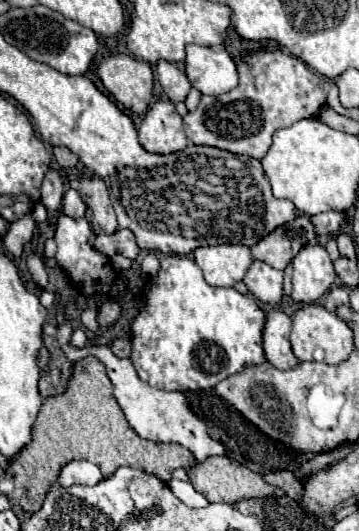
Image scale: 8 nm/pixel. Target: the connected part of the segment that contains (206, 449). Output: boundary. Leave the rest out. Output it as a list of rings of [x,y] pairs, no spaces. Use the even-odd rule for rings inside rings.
[[[62,321],[58,325],[58,343],[62,347],[62,351],[66,353],[66,357],[76,363],[88,355],[94,355],[98,357],[106,369],[108,369],[108,375],[110,375],[110,381],[114,385],[114,397],[118,401],[118,405],[122,407],[130,427],[144,439],[148,439],[155,442],[163,443],[177,443],[186,447],[195,457],[196,460],[202,462],[212,455],[224,455],[226,449],[220,441],[214,441],[210,435],[208,435],[208,423],[204,419],[200,419],[188,405],[186,397],[181,392],[160,391],[160,389],[154,389],[150,387],[148,383],[144,383],[136,371],[134,371],[134,365],[132,361],[126,357],[116,357],[108,347],[98,347],[98,345],[90,345],[90,347],[72,347],[70,345],[70,337],[72,337],[72,325],[70,321]]]

